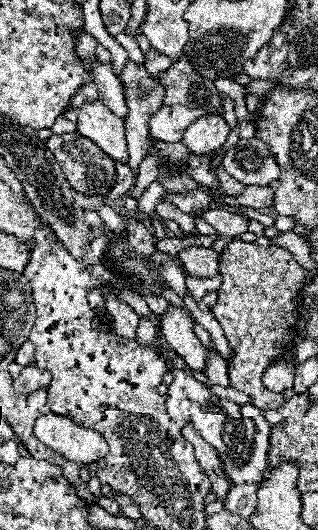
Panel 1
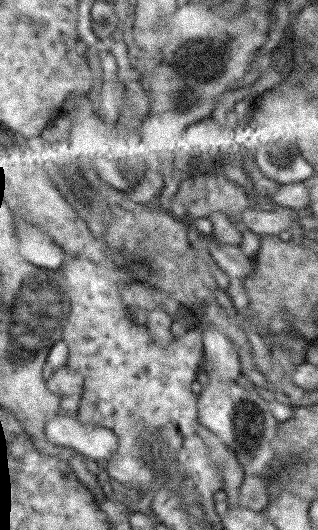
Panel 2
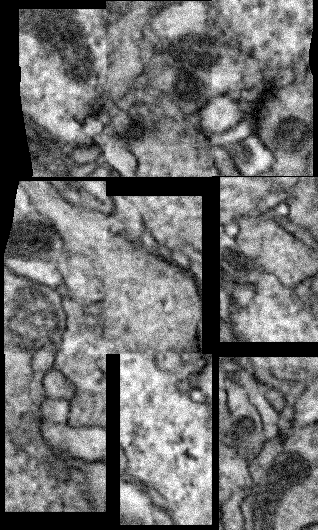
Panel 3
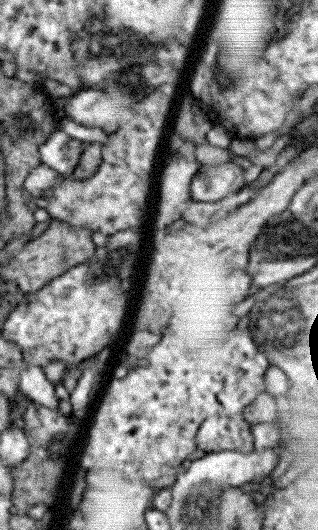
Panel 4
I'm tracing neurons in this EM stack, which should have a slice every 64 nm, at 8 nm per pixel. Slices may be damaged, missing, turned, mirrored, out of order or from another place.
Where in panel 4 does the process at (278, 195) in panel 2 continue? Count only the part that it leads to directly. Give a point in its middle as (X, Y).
(38, 179)

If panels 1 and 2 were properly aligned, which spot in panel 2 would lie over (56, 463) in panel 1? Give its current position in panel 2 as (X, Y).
(66, 458)

